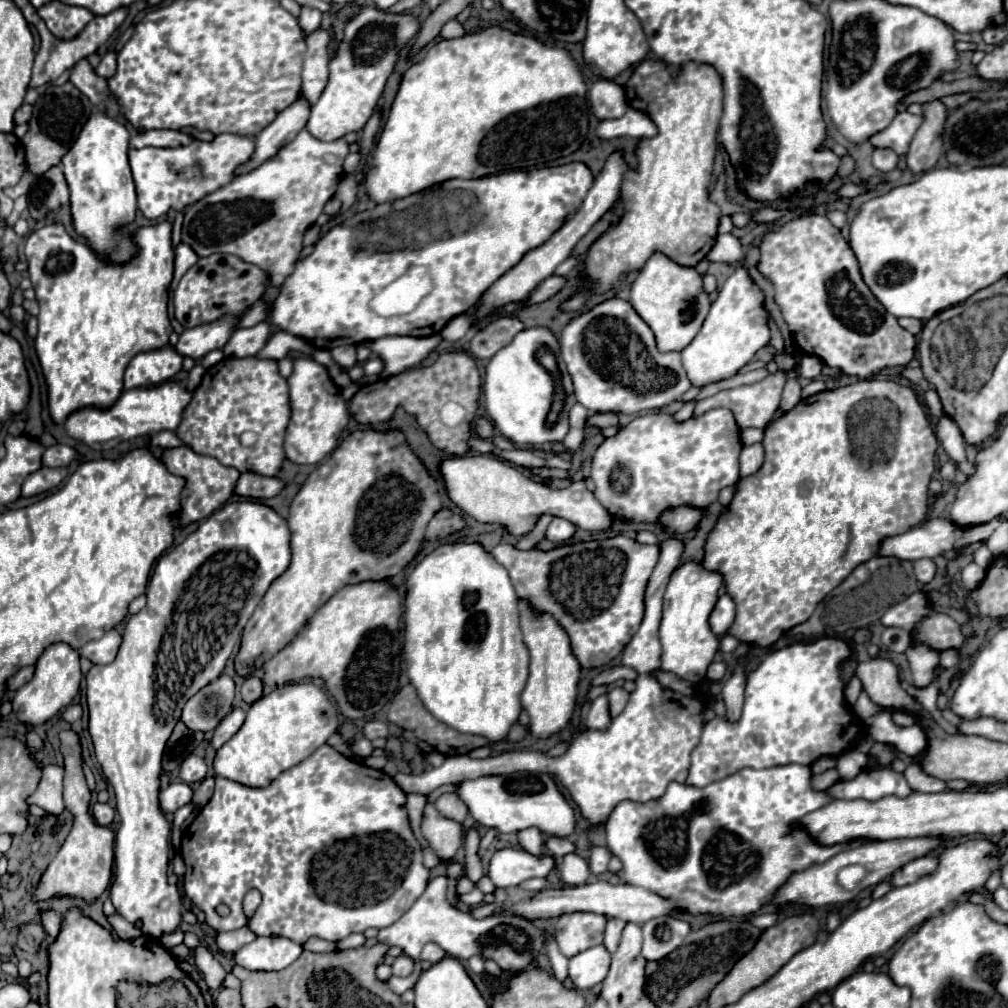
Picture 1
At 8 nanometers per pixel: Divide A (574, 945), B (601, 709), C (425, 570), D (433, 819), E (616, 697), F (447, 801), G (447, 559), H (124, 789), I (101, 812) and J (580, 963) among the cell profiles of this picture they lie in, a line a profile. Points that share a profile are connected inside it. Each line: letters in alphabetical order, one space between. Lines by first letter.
A
B
C G
D
E
F
H
I
J

